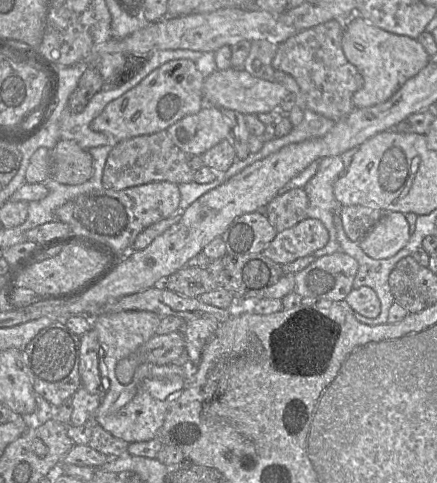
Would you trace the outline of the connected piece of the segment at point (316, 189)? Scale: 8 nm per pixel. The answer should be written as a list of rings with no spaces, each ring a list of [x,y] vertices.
[[[330,156],[320,160],[315,175],[304,186],[309,198],[307,209],[308,218],[320,220],[329,233],[327,245],[315,251],[312,255],[319,258],[340,251],[340,245],[336,237],[334,215],[339,214],[343,207],[334,196],[334,184],[344,175],[344,163],[341,156]]]

